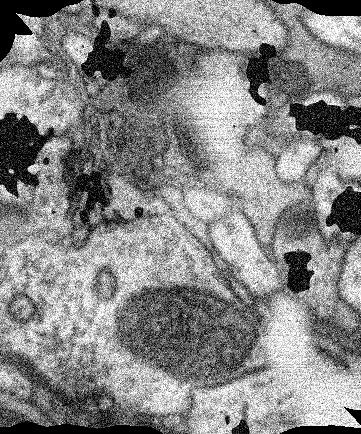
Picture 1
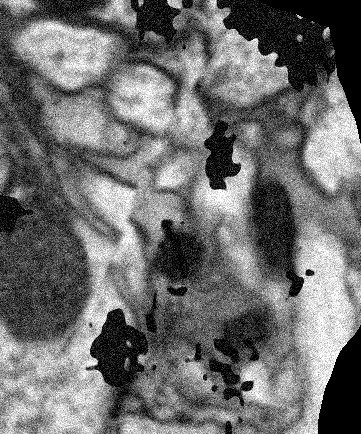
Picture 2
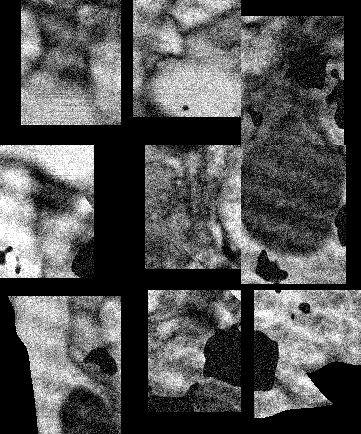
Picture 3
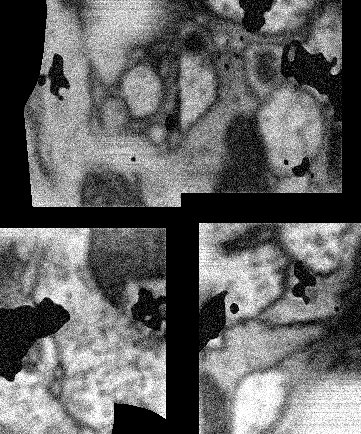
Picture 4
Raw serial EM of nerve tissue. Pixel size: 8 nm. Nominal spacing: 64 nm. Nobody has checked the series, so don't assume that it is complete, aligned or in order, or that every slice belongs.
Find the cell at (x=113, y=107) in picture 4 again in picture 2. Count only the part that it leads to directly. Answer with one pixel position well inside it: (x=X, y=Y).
(x=285, y=380)

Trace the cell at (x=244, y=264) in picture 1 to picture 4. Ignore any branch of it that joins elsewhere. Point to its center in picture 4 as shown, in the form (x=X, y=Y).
(x=259, y=399)

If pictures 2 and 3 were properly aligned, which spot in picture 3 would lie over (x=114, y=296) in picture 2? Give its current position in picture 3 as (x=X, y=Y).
(x=239, y=167)

